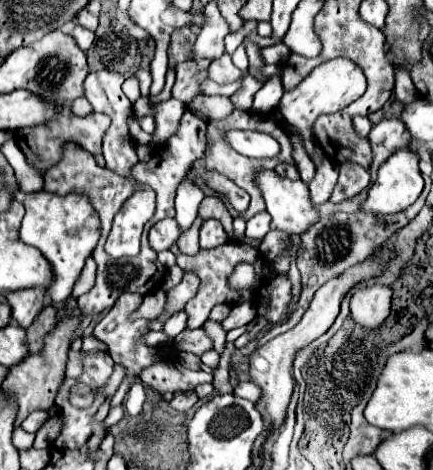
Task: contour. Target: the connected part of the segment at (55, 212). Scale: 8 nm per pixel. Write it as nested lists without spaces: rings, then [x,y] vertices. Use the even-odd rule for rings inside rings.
[[[16,193],[16,199],[26,207],[26,215],[22,219],[20,227],[20,239],[36,249],[42,251],[42,255],[52,263],[54,281],[48,287],[48,297],[54,303],[62,303],[70,297],[72,287],[84,267],[84,261],[92,255],[98,237],[100,237],[100,221],[96,209],[86,201],[86,197],[70,193],[70,195],[58,195],[58,193]]]

